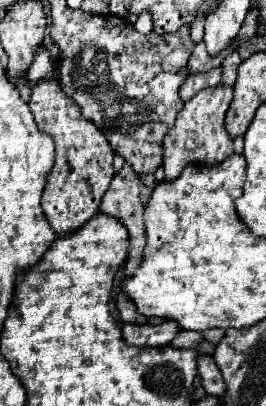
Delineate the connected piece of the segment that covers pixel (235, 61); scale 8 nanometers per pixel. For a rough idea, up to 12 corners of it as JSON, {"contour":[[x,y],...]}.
{"contour":[[234,51],[222,61],[222,85],[234,85],[242,63]]}

